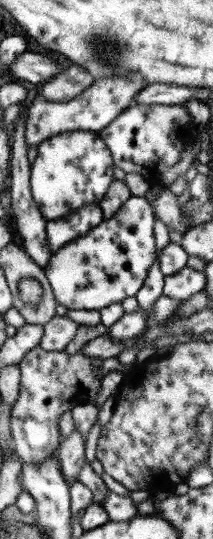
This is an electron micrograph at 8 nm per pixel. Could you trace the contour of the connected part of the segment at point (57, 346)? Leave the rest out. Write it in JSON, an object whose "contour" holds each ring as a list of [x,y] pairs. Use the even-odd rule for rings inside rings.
{"contour":[[[55,316],[44,326],[41,347],[45,351],[66,351],[79,331],[79,323],[64,316]]]}

